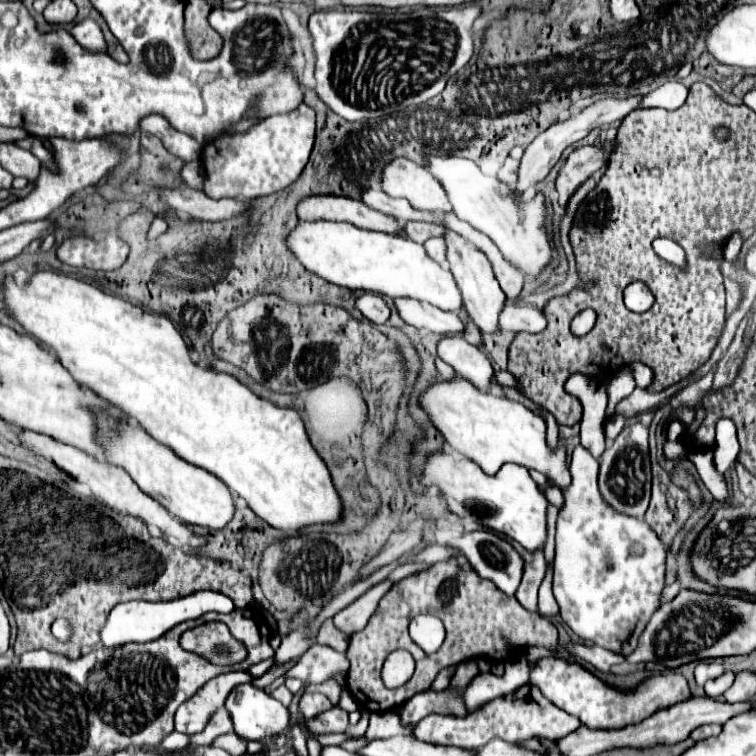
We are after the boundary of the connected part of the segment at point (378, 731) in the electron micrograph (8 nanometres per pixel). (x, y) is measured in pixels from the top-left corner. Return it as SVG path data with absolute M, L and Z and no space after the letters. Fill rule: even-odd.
M395 711L371 715L369 729L367 729L369 739L385 739L385 737L393 737L397 733L413 735L413 725L403 725L401 717Z

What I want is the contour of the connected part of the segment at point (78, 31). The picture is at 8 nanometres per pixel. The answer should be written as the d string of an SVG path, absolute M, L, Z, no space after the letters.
M85 19L85 21L77 23L71 29L71 33L81 43L83 49L89 49L91 53L107 53L107 45L105 45L103 33L101 33L99 25L93 19Z

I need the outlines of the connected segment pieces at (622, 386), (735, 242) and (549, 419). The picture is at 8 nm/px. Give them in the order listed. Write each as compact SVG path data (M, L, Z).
M625 373L625 375L619 375L615 377L609 385L607 385L607 393L609 393L609 417L615 413L615 405L629 397L635 389L635 379L631 373Z
M733 235L727 243L725 243L725 259L727 261L735 261L737 259L737 255L739 255L739 251L741 251L741 237L737 237L737 235Z
M540 408L540 415L544 418L547 425L547 445L553 450L556 448L559 441L559 425L555 421L553 415L551 415L551 413L549 413L548 411Z

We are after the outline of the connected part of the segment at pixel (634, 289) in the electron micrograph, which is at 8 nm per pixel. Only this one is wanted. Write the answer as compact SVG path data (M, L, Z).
M635 281L624 289L623 300L628 309L641 313L641 311L647 311L653 305L655 297L653 297L653 293L649 291L647 285L641 281Z

